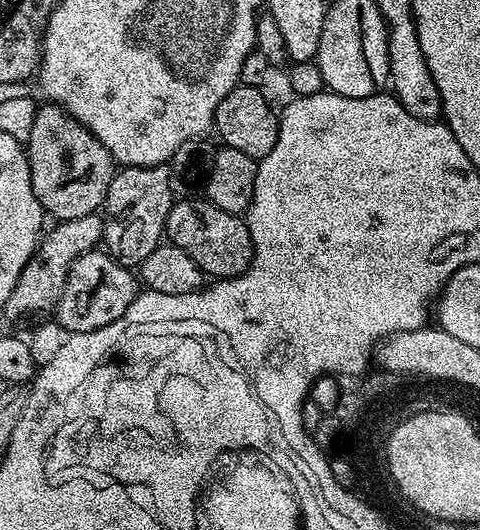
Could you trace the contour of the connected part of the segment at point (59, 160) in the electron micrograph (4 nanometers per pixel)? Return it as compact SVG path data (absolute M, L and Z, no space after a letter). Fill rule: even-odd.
M53 103L43 104L24 148L30 161L32 191L55 222L84 219L84 215L98 213L103 208L116 172L114 156L71 113Z

